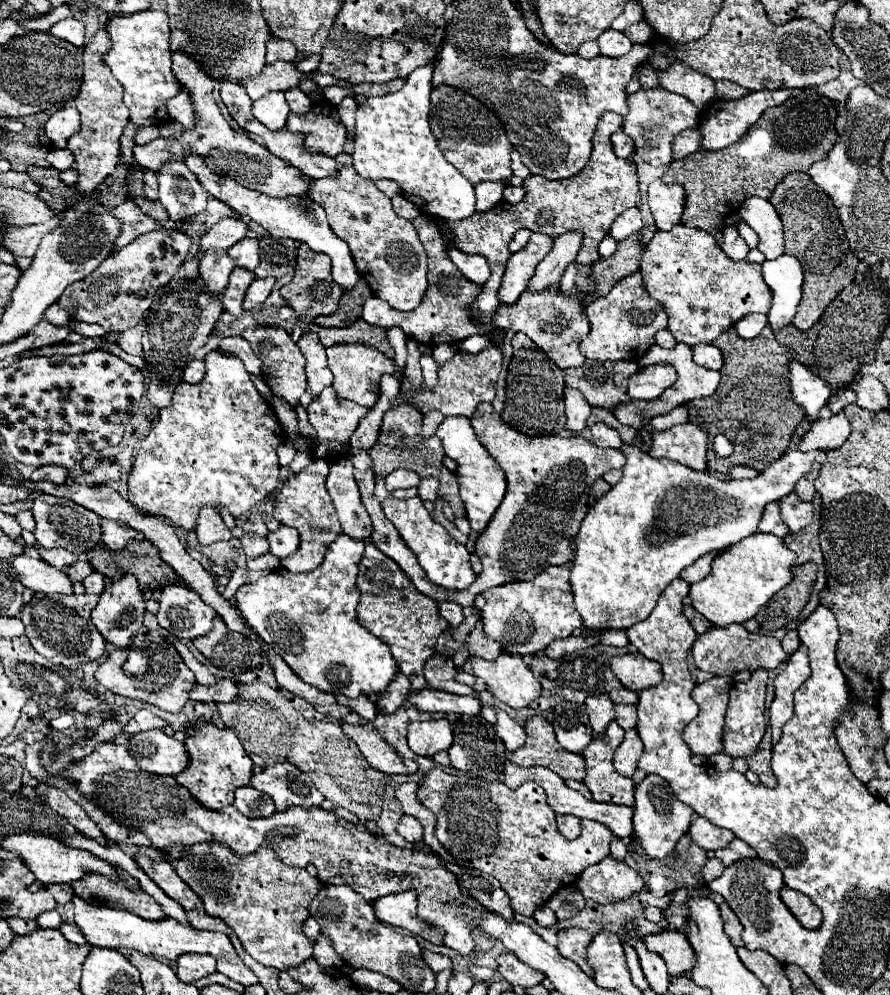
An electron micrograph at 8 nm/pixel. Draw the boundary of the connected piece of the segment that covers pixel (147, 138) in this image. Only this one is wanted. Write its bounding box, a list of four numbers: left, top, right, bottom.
[134,125,160,145]

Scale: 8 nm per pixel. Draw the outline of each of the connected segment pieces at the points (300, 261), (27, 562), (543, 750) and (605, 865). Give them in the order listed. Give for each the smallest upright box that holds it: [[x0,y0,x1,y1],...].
[[280,243,342,319],[12,555,74,595],[510,715,586,781],[578,855,644,903]]

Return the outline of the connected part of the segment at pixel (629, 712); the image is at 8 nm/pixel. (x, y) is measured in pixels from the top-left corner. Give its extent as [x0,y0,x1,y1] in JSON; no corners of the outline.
[616,705,636,731]

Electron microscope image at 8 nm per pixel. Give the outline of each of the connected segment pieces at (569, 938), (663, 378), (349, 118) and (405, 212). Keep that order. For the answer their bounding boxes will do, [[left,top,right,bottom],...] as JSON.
[[558,927,592,975],[628,363,676,399],[338,95,358,135],[392,195,424,219]]

